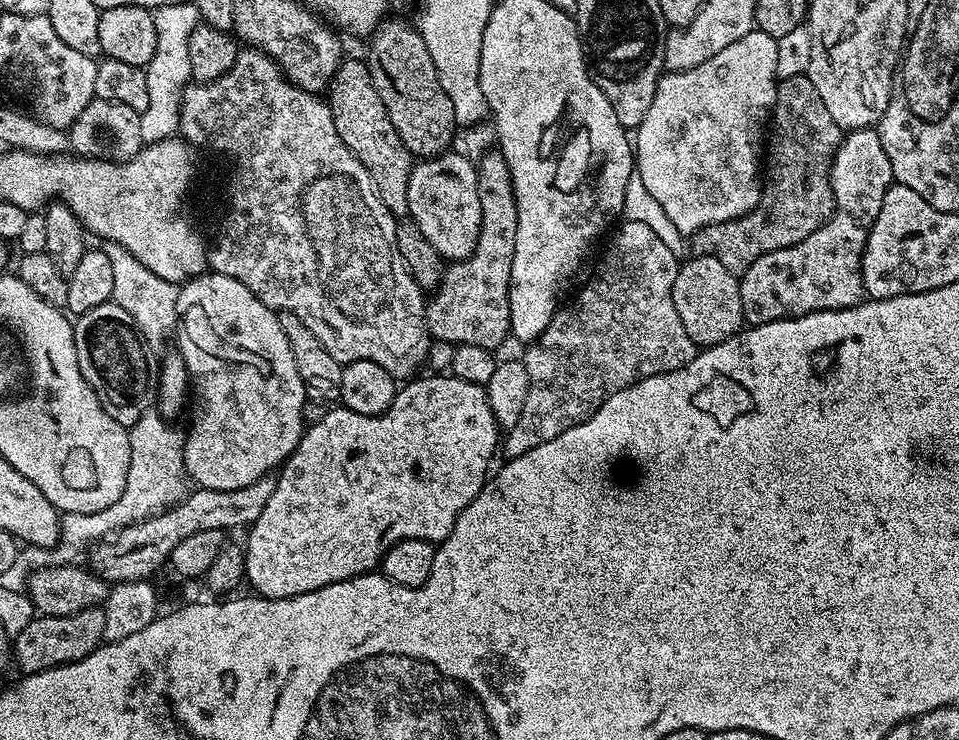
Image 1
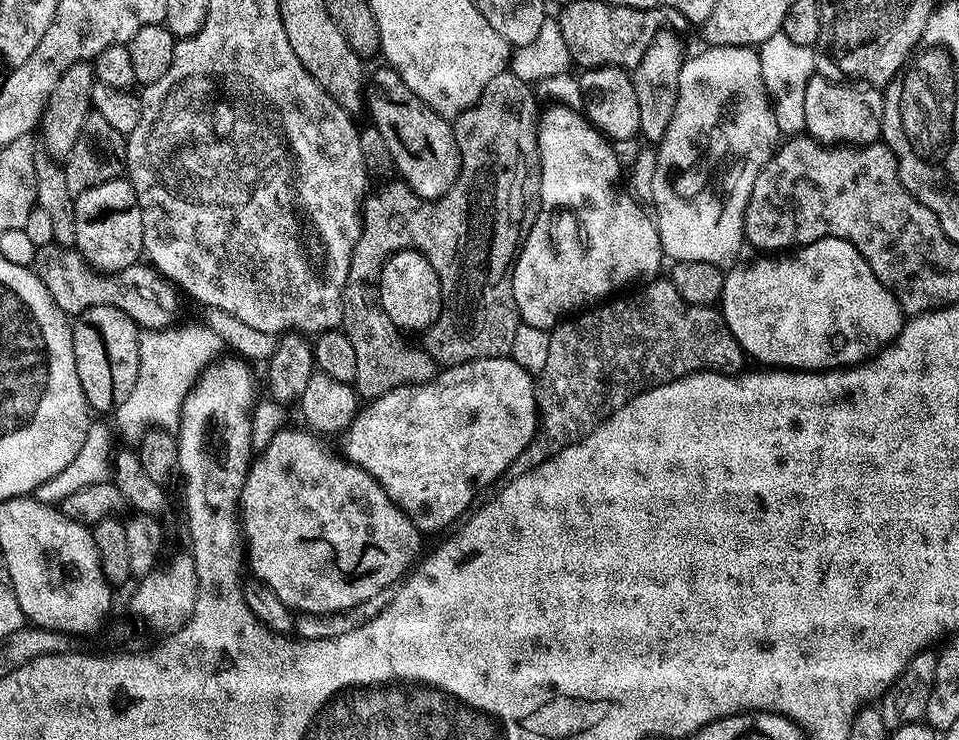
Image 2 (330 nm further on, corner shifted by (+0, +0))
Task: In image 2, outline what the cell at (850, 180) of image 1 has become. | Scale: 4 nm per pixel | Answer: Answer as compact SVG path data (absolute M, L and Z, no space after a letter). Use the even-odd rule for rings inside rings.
M823 74L810 78L806 86L806 132L824 146L863 146L877 143L884 126L884 94L876 86L853 86L848 82L837 82Z

